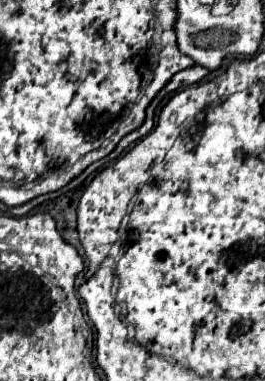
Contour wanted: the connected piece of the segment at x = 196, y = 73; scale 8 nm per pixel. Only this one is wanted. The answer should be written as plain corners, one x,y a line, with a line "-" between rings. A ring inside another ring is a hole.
193,66
193,68
187,68
187,70
181,70
173,76
173,80
165,86
165,94
171,94
175,92
177,88
183,88
183,86
189,86
189,84
197,84
201,82
205,76
209,74
207,68
203,66

